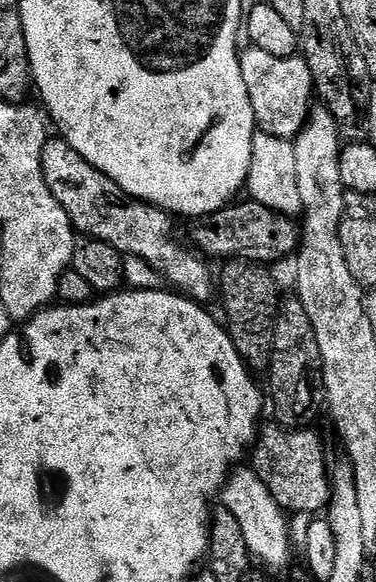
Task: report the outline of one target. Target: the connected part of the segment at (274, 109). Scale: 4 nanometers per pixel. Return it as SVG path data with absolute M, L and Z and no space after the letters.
M248 47L239 61L245 90L249 90L249 102L253 102L256 125L271 136L294 141L311 114L315 96L315 80L306 60L299 54L276 58L273 54L265 54L265 50Z

